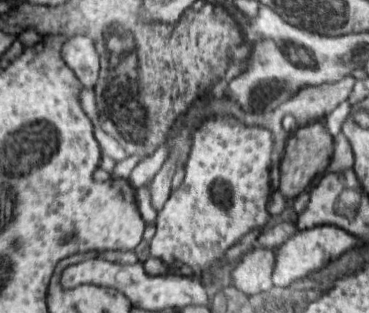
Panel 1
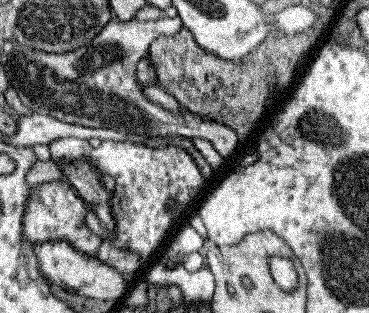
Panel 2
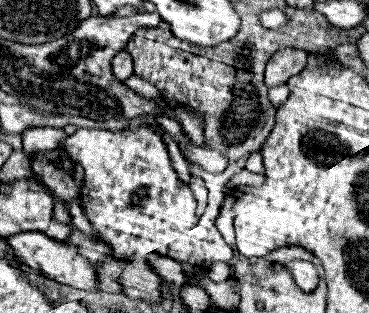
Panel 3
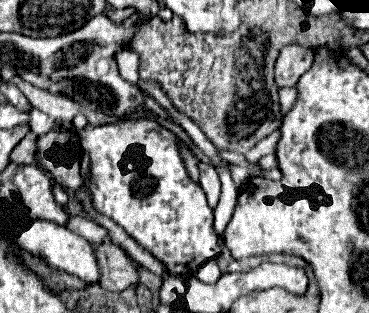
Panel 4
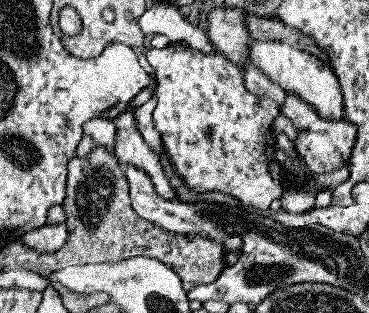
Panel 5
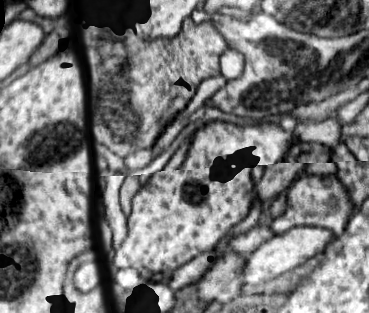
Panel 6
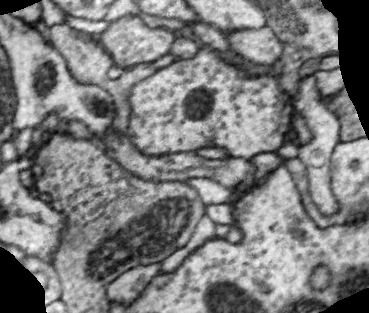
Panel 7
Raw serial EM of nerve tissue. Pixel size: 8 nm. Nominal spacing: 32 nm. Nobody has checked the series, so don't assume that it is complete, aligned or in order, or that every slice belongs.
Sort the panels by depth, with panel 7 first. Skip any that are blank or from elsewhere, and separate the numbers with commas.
7, 1, 4, 6, 3, 2, 5

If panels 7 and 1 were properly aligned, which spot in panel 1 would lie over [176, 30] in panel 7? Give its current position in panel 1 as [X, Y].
[298, 200]

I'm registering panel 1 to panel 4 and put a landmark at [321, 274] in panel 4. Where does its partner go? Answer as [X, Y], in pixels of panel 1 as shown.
[43, 275]

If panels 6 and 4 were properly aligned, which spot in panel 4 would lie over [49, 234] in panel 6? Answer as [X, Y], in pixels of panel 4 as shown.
[329, 239]

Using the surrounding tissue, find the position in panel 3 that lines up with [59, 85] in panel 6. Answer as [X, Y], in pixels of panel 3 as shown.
[328, 94]

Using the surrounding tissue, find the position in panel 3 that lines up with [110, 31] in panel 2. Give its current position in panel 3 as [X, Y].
[90, 26]

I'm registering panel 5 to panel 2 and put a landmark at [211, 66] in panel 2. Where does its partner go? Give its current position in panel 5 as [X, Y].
[171, 257]

